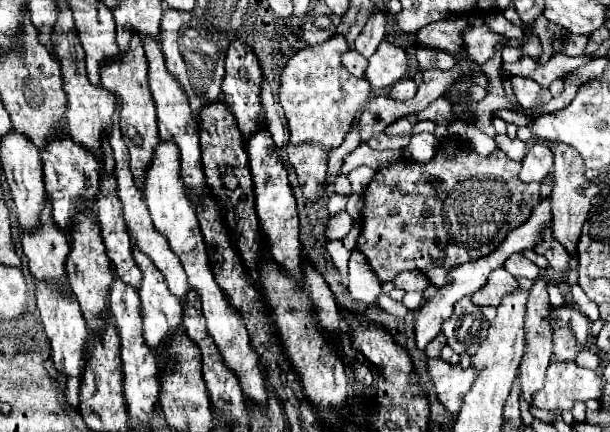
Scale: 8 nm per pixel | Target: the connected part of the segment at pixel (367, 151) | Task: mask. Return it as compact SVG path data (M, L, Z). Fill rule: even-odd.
M360 142L350 154L344 156L344 162L342 162L342 172L348 174L350 170L358 168L358 166L370 166L374 170L382 168L382 166L388 166L396 160L400 160L402 156L398 154L398 150L384 150L384 152L378 152L378 150L372 150L368 144Z

